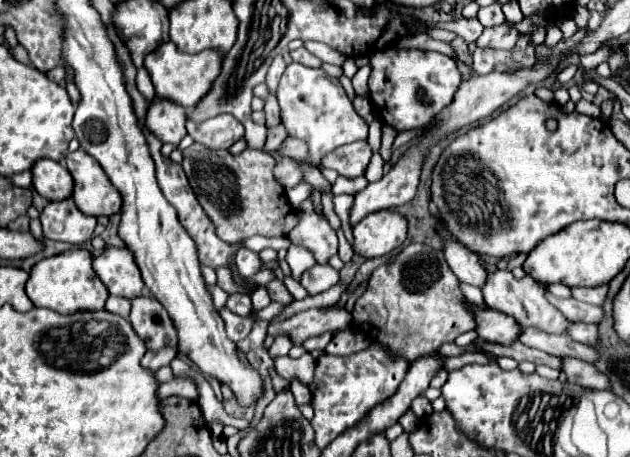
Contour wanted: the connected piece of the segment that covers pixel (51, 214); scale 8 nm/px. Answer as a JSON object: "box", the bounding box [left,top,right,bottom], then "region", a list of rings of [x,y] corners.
{"box":[40,198,96,246],"region":[[[72,198],[46,204],[46,208],[40,214],[40,220],[42,220],[44,236],[48,240],[62,240],[76,246],[90,240],[96,228],[96,218],[84,216],[76,208]]]}

